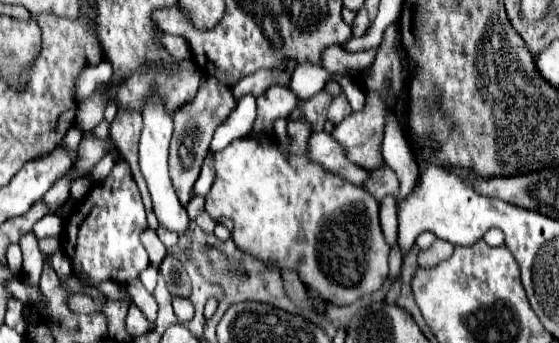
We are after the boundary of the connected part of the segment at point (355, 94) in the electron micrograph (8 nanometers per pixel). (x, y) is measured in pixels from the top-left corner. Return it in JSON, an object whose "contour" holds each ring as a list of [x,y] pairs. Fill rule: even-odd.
{"contour":[[[335,74],[334,79],[342,86],[343,93],[348,98],[353,111],[361,111],[365,105],[365,92],[361,89],[352,78]]]}

